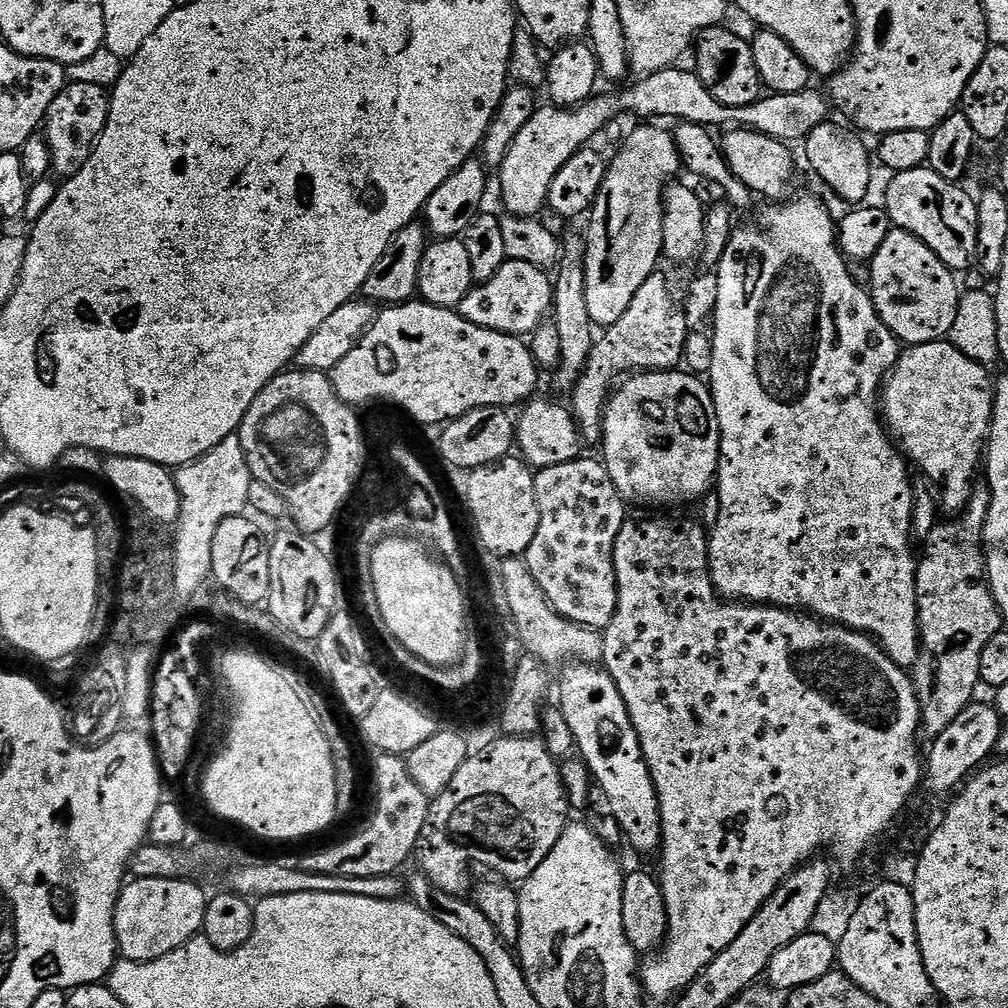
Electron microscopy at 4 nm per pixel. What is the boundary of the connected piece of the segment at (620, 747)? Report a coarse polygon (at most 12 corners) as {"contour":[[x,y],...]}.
{"contour":[[572,662],[560,713],[636,852],[660,803],[610,673]]}

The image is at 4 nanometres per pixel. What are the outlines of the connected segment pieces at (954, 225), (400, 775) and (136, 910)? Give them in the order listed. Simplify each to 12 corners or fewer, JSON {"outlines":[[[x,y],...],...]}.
{"outlines":[[[927,166],[895,173],[883,211],[953,272],[975,261],[977,197]],[[405,757],[372,764],[376,813],[357,836],[308,852],[302,871],[399,873],[413,859],[430,797]],[[129,879],[114,914],[119,955],[150,962],[204,927],[191,879]]]}

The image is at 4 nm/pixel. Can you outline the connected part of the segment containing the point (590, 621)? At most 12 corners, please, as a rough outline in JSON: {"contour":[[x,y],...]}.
{"contour":[[599,459],[539,469],[524,565],[562,618],[618,610],[626,519]]}

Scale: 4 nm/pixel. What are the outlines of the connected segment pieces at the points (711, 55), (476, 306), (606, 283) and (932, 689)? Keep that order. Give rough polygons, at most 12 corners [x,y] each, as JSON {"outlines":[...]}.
{"outlines":[[[725,26],[694,41],[694,71],[724,108],[761,99],[752,45]],[[507,259],[458,311],[524,338],[553,311],[553,277]],[[630,133],[587,217],[586,310],[622,318],[664,250],[673,133]],[[973,483],[916,565],[922,732],[973,703],[1002,631],[987,582],[992,492]]]}

